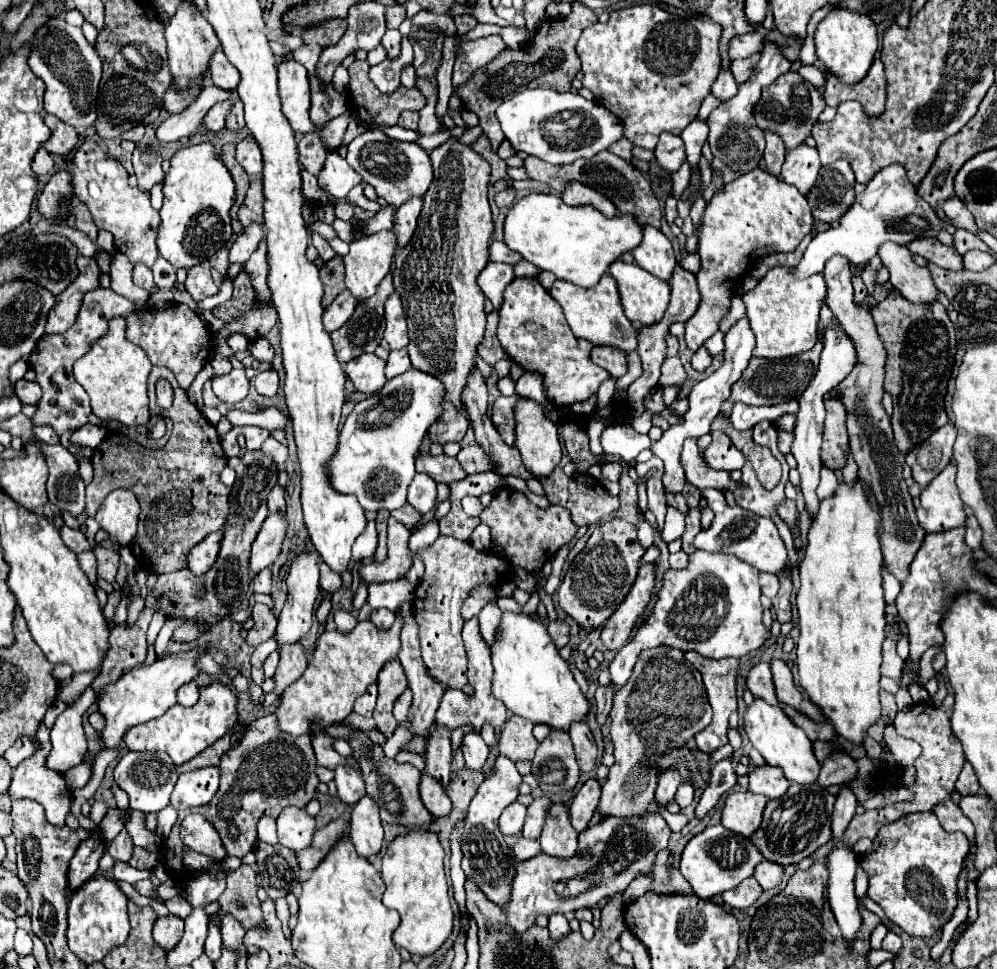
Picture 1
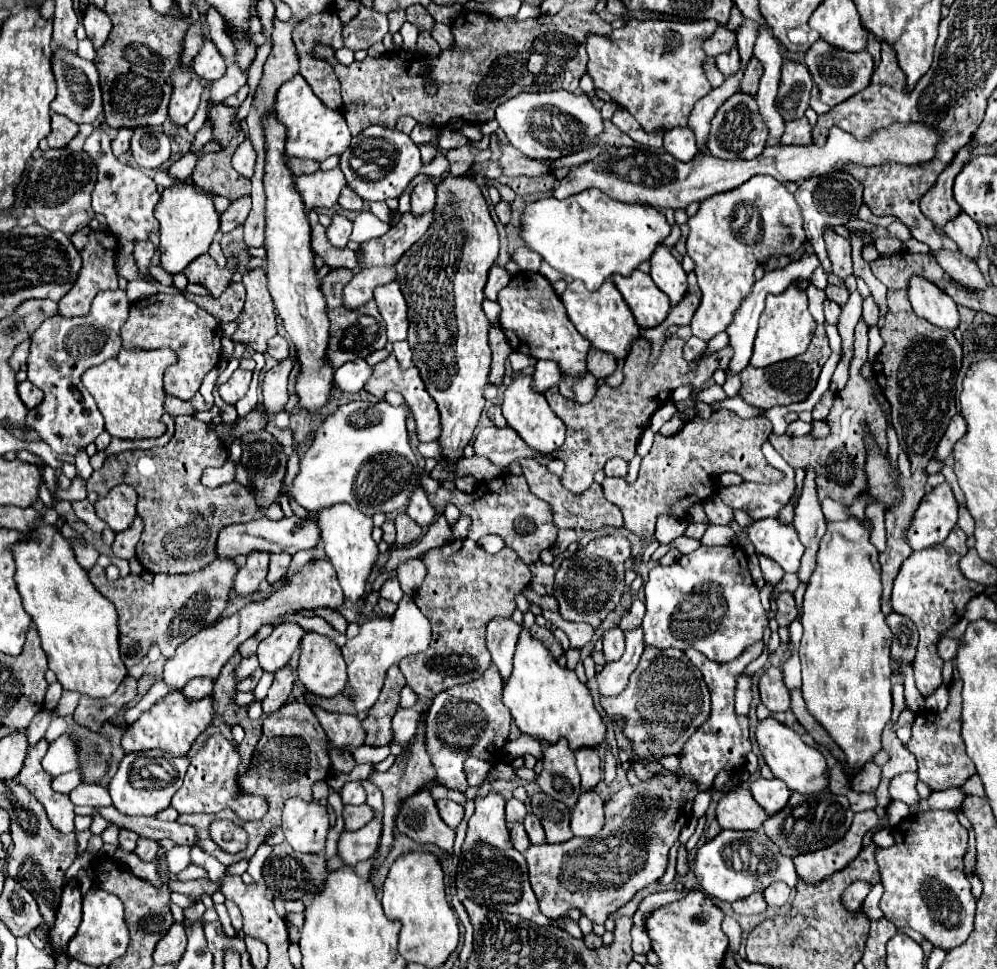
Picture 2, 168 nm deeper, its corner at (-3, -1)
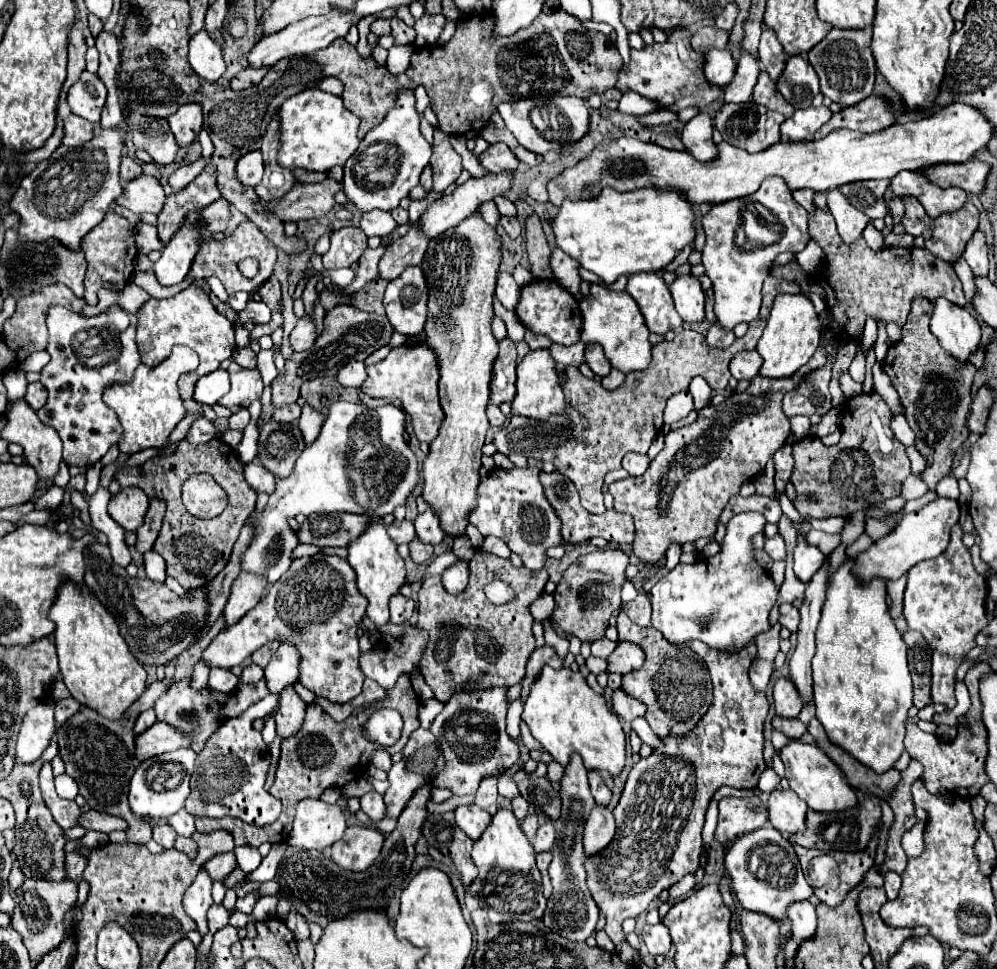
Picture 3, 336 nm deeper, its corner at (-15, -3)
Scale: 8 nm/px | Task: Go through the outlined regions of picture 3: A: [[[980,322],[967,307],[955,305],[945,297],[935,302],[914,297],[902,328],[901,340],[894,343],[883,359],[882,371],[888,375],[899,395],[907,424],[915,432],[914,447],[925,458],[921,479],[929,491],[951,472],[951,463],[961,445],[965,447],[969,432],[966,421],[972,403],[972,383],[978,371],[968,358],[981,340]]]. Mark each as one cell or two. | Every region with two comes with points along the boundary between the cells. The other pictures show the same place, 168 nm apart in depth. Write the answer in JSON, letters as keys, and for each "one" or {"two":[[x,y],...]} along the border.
{"A":{"two":[[932,302],[929,318],[930,332],[957,359],[967,362]]}}

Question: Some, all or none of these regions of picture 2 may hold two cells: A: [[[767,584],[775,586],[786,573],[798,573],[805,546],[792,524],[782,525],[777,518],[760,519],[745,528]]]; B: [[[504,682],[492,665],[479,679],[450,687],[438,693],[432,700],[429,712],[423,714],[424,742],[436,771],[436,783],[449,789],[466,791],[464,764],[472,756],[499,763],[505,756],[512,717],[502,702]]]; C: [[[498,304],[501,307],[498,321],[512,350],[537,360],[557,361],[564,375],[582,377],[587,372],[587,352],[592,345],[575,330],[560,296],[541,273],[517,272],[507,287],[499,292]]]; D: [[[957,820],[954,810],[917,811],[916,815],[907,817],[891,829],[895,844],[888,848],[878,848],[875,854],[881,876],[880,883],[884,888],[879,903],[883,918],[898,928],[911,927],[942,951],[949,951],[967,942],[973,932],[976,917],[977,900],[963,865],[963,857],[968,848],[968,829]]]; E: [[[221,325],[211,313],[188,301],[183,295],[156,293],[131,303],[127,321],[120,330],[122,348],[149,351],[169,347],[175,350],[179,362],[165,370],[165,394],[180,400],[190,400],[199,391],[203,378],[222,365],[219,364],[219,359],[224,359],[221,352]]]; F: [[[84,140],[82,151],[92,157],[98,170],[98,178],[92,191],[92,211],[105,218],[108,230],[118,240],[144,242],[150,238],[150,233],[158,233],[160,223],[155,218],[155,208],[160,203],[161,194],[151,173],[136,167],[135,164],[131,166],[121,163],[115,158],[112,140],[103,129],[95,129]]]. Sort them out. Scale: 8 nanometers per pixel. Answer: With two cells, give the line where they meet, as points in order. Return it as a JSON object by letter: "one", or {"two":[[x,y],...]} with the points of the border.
{"A":{"two":[[758,555],[765,554],[772,558],[784,571]]},"B":"one","C":"one","D":"one","E":"one","F":"one"}

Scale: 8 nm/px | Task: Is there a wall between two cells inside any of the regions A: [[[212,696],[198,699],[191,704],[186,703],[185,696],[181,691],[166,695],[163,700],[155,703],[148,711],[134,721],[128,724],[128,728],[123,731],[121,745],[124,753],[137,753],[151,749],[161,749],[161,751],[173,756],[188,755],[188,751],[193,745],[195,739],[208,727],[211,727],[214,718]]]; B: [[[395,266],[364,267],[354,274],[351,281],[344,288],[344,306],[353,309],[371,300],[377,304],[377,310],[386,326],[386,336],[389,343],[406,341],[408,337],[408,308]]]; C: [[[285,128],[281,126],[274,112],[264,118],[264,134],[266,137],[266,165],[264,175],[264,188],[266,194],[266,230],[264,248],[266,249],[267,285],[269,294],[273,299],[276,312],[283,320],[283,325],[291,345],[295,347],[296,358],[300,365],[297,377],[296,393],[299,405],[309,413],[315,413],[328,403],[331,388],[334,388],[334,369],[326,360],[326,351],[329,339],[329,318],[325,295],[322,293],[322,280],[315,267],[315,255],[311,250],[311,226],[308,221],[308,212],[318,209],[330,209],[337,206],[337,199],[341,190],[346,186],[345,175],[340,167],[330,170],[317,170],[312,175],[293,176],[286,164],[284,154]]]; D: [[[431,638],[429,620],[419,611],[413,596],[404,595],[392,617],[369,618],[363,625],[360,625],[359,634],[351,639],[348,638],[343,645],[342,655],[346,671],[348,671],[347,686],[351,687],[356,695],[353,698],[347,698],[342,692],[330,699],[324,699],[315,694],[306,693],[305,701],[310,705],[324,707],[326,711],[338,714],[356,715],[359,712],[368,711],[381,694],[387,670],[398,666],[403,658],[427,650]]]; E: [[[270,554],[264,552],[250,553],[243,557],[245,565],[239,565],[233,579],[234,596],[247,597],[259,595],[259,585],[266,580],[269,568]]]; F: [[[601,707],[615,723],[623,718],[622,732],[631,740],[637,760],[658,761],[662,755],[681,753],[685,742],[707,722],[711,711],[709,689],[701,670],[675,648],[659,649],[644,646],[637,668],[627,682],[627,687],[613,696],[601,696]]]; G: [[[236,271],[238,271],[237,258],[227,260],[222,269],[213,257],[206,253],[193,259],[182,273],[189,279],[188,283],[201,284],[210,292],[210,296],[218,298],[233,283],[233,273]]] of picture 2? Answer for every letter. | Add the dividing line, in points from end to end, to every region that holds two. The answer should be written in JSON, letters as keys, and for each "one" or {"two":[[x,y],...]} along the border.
{"A":"one","B":{"two":[[396,279],[379,284],[372,291],[373,299]]},"C":{"two":[[295,179],[294,189],[302,200],[307,212]]},"D":"one","E":"one","F":"one","G":"one"}

